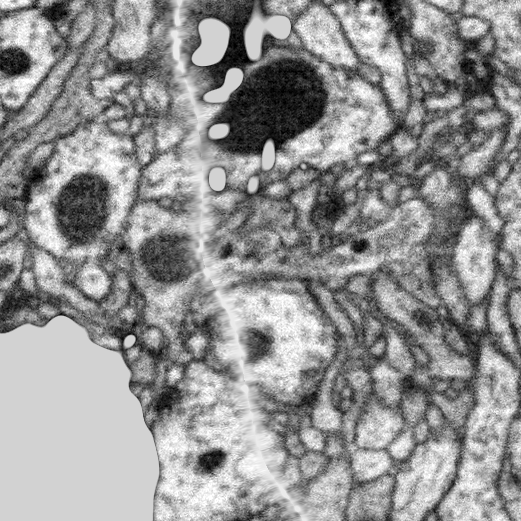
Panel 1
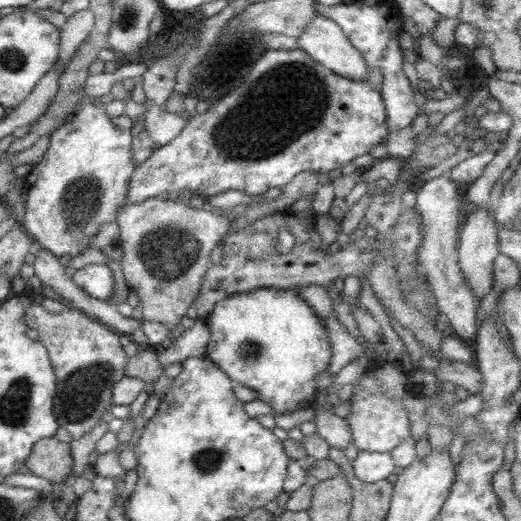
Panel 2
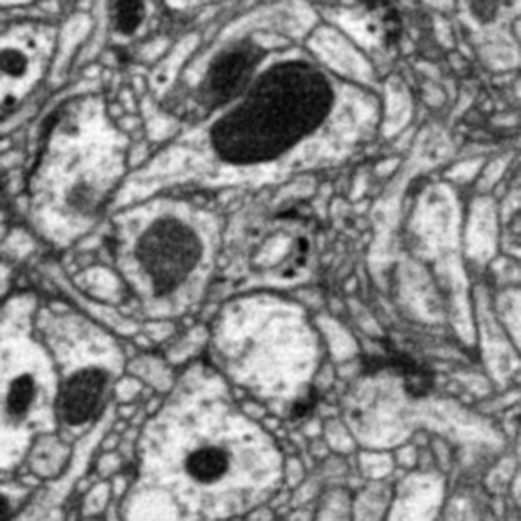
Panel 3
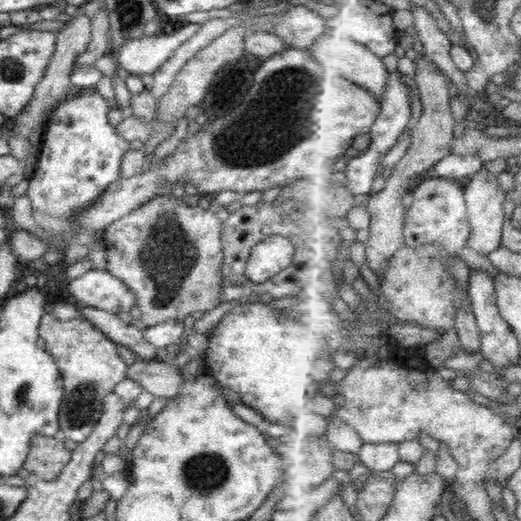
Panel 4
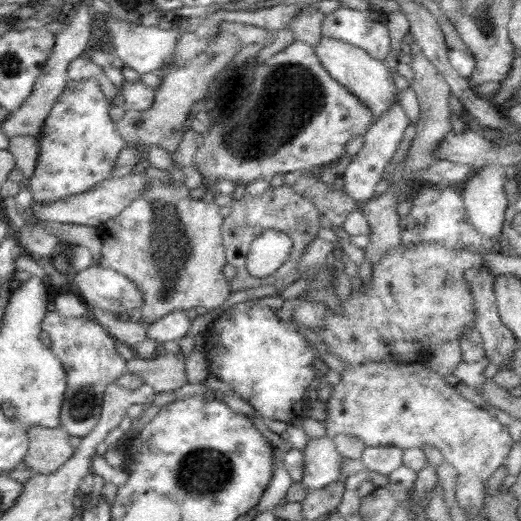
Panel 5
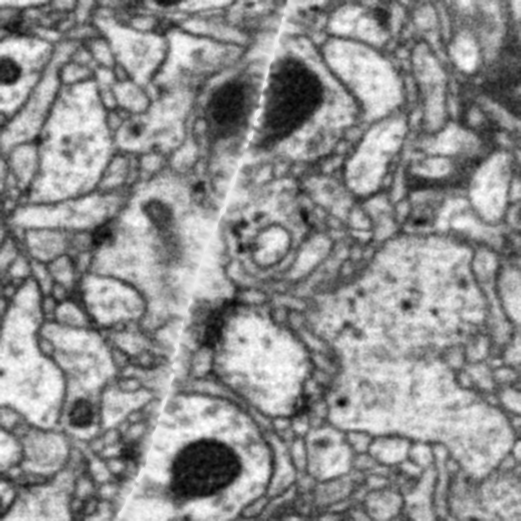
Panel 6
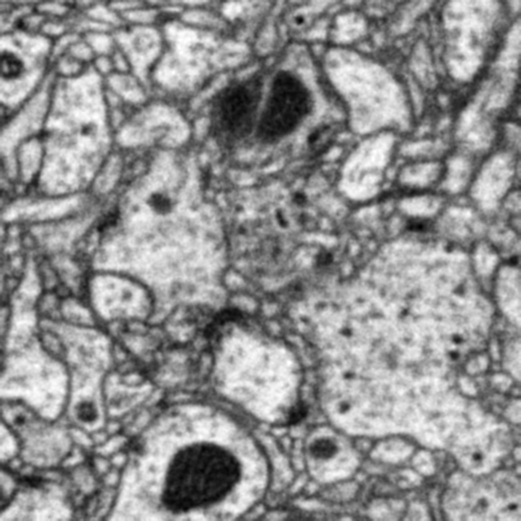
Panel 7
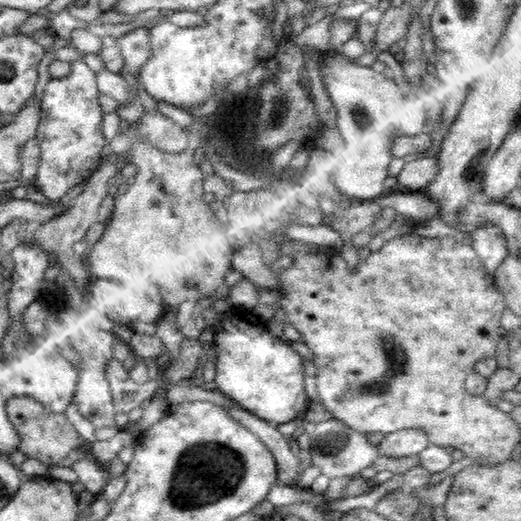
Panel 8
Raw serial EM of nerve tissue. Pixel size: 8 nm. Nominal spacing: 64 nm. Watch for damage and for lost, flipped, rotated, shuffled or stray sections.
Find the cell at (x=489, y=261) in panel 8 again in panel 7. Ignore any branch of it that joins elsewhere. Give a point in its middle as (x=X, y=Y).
(x=486, y=260)

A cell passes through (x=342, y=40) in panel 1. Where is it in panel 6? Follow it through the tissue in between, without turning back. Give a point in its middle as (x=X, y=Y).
(x=379, y=89)

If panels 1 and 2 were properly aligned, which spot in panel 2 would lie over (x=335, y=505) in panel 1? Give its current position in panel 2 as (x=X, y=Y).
(x=336, y=509)

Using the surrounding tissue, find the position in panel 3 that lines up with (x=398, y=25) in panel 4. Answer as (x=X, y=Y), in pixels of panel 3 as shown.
(x=397, y=30)

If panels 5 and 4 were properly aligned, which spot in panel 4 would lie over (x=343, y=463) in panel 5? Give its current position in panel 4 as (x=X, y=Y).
(x=344, y=458)

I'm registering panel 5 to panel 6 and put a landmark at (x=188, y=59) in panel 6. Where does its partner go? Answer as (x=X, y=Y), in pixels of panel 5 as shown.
(x=190, y=53)

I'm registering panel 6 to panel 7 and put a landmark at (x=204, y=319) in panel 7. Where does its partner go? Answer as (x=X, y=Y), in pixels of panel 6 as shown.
(x=206, y=313)

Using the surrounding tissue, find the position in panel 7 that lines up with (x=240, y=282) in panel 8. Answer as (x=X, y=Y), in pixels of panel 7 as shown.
(x=234, y=286)

